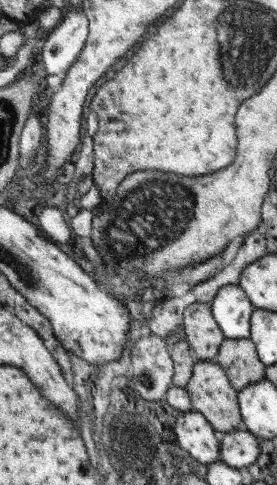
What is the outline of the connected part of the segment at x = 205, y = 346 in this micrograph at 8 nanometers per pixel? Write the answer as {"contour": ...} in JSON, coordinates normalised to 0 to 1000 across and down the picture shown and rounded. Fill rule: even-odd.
{"contour":[[[693,625],[661,643],[671,703],[715,744],[758,744],[809,705],[812,693],[765,652],[762,625]]]}

